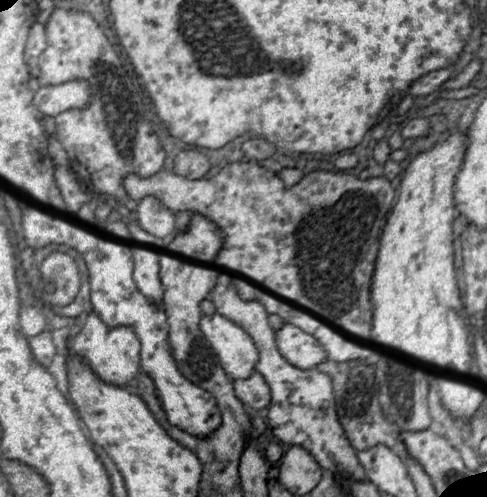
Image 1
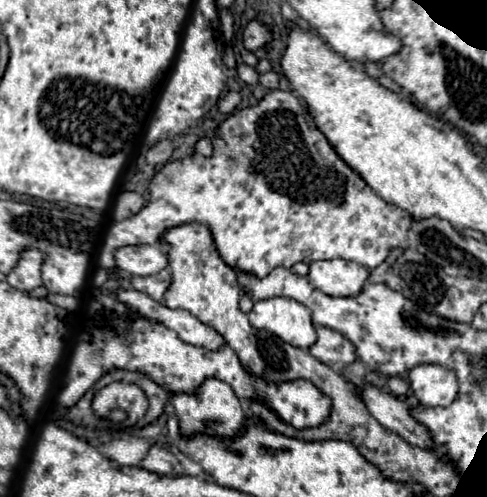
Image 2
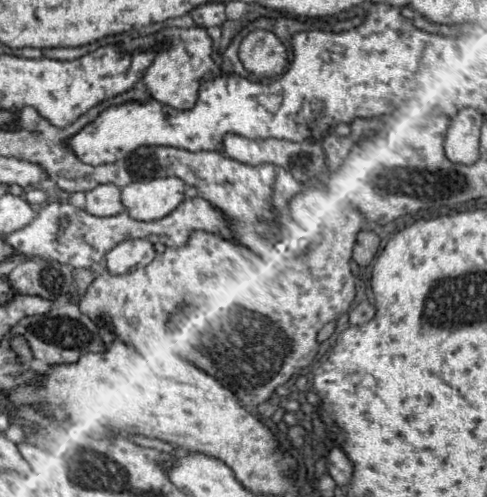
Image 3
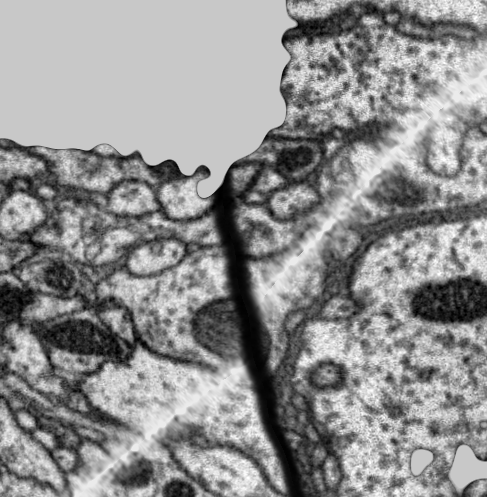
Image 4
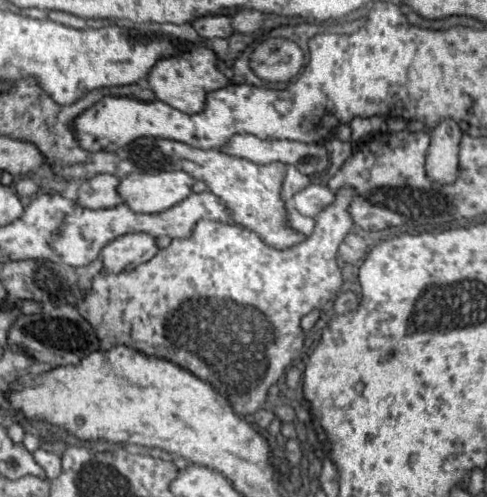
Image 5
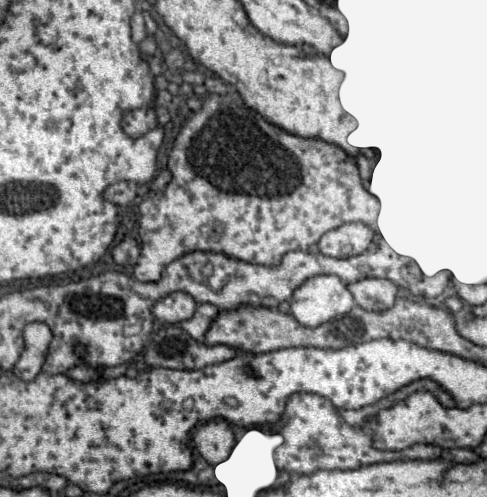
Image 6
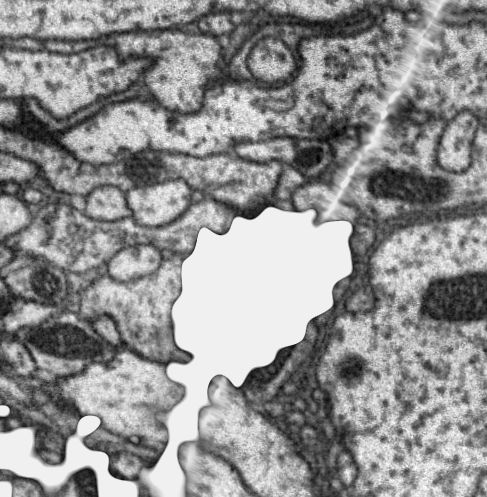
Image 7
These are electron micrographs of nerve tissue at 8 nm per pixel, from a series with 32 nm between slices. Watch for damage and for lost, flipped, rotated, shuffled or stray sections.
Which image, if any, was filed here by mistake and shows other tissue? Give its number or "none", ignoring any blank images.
none

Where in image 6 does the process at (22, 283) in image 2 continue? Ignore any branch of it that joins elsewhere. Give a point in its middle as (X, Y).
(37, 336)

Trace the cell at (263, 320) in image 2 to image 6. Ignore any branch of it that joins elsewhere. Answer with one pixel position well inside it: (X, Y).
(320, 298)

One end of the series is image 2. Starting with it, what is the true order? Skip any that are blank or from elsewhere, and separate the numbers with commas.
2, 1, 5, 3, 7, 4, 6

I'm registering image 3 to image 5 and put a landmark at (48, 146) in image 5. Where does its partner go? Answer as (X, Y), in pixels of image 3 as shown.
(53, 164)

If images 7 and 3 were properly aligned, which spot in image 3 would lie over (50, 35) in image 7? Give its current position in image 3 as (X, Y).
(51, 44)

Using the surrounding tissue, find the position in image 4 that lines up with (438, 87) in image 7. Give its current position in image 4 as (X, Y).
(415, 103)

